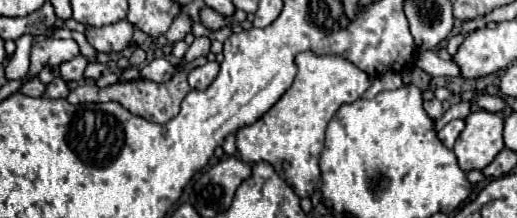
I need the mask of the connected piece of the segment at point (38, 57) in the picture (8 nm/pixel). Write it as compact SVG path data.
M43 38L33 44L31 48L31 68L27 74L27 80L35 78L43 66L61 66L63 62L75 58L79 54L79 46L73 38L61 40L61 38Z

